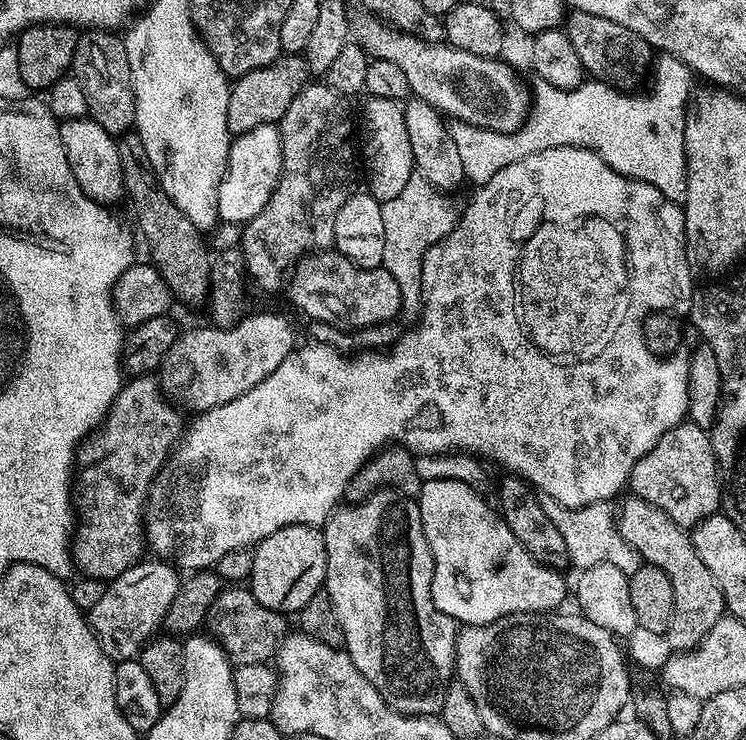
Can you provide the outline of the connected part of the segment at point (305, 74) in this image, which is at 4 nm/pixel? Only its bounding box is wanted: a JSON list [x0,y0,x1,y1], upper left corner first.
[226,54,310,137]

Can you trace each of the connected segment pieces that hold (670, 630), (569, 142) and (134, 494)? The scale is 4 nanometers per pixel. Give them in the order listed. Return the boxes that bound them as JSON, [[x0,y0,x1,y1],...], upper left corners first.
[[616,494,725,653],[450,55,694,201],[72,375,186,582]]

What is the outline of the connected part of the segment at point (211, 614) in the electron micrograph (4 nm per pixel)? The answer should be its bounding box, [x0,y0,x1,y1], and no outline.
[206,586,290,665]

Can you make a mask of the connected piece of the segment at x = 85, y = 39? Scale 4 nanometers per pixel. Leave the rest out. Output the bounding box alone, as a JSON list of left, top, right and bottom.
[70,28,136,138]

